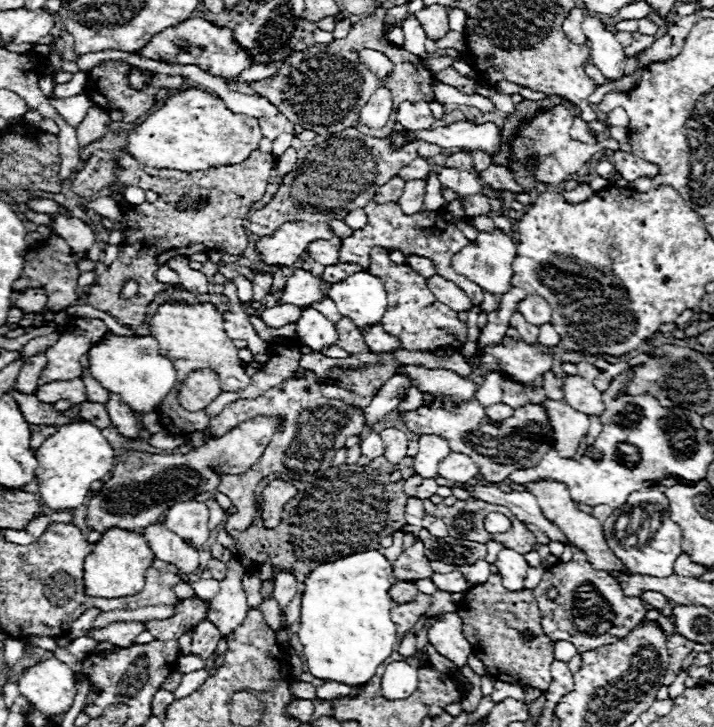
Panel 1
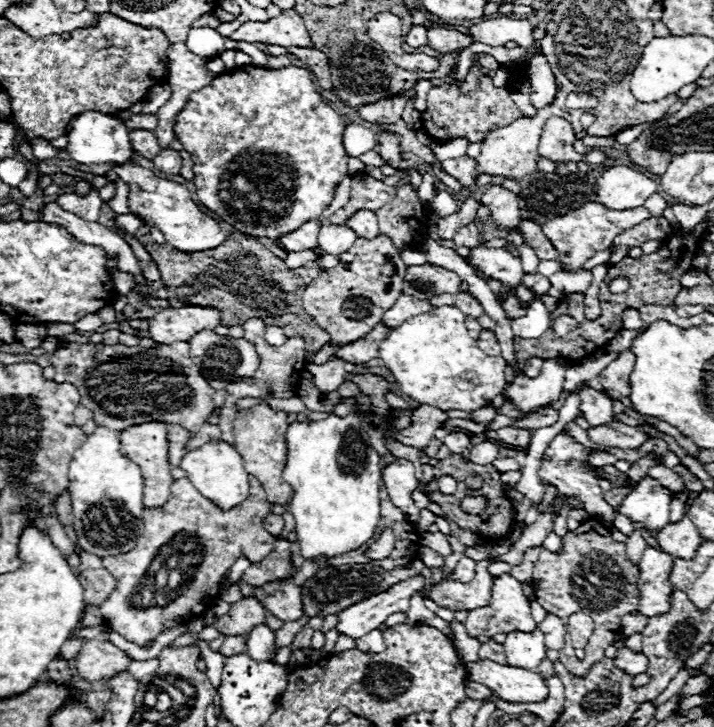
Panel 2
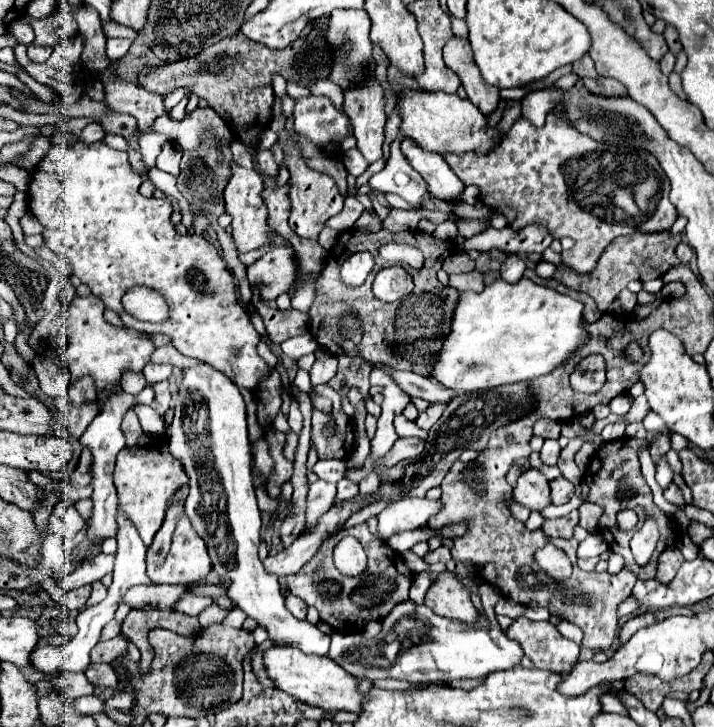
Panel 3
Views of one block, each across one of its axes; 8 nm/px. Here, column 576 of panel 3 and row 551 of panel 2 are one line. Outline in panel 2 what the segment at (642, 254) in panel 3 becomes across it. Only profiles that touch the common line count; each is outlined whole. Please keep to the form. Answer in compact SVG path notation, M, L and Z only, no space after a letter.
M286 538L276 540L274 552L266 556L264 560L252 564L240 582L250 586L262 586L274 580L286 580L292 576L292 556L290 556L290 542Z

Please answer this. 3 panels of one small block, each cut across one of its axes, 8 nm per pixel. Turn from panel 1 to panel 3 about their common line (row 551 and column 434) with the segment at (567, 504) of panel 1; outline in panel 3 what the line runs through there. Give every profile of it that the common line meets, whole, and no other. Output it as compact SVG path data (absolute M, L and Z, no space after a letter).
M450 570L438 574L438 578L432 582L432 586L426 592L424 604L436 610L436 614L460 620L468 626L472 620L476 620L478 614L478 610L470 602L468 588Z

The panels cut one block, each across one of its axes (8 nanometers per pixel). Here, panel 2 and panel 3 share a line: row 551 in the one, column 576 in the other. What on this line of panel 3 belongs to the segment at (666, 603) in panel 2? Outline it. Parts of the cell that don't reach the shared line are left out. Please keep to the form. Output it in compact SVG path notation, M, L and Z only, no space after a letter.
M522 616L510 624L506 634L524 646L526 656L540 670L566 674L576 664L578 644L564 638L550 622L534 622Z

